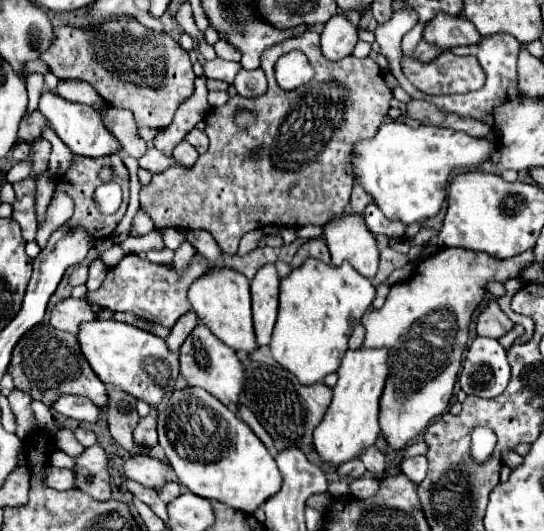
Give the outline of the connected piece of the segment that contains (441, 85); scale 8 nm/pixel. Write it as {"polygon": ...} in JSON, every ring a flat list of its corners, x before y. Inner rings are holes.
{"polygon":[[414,27,402,39,404,75,410,79,410,83,416,89,420,89,424,93,432,93,432,95,444,95,444,93,470,93,470,91,476,91,476,89,480,89,484,85,484,71,482,71,482,67,480,67,476,57,456,57,454,53,442,53,440,57,428,61,428,63,416,61,412,57,412,53,418,47,420,39,422,39,422,27]]}

